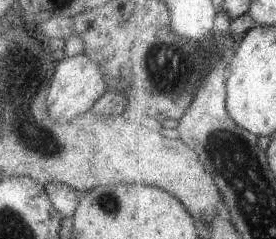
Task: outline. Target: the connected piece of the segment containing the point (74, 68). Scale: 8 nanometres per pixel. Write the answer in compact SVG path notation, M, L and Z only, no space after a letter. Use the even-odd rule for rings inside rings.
M84 53L64 56L55 62L55 69L45 98L47 113L55 121L65 123L90 110L95 100L107 91L103 74Z

